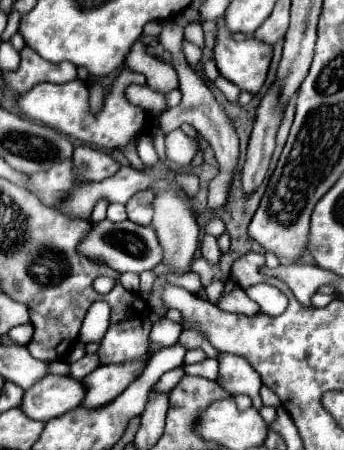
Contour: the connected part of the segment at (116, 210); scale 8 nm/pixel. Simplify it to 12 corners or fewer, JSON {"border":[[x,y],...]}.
{"border":[[124,204],[108,206],[108,220],[122,222],[126,220]]}

